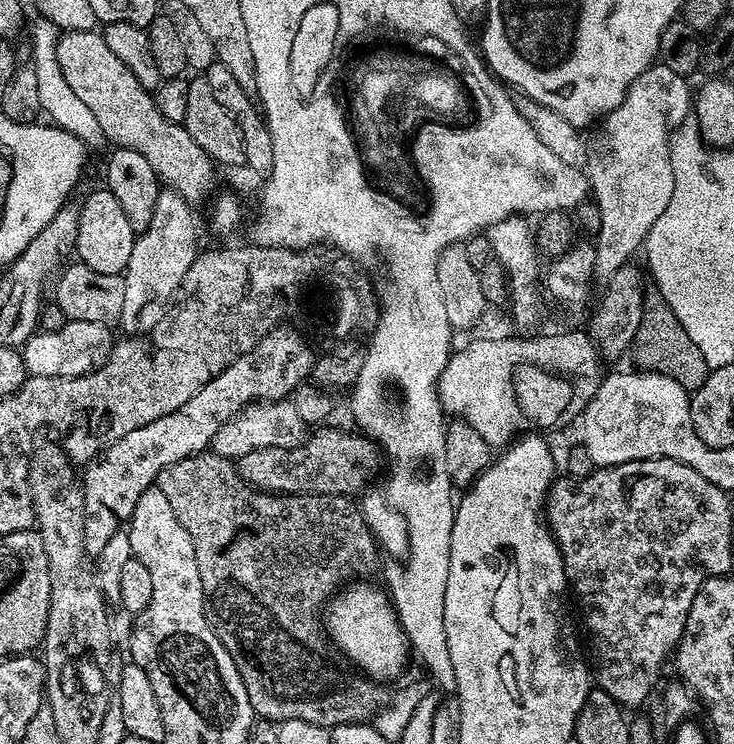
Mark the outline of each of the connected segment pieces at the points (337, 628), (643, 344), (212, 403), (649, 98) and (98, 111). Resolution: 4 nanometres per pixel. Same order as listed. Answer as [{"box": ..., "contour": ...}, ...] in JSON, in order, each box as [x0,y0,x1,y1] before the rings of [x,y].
[{"box":[326,582,410,682],"contour":[[[372,582],[349,583],[348,589],[345,587],[343,590],[337,591],[334,598],[328,600],[326,604],[326,616],[328,614],[326,633],[336,648],[344,653],[344,657],[365,676],[372,680],[389,682],[388,680],[396,680],[403,674],[404,667],[408,664],[408,656],[410,658],[410,647],[388,592],[383,587],[375,588],[374,585],[368,583]]]},{"box":[628,285,711,394],"contour":[[[655,285],[645,287],[642,306],[642,319],[638,330],[632,339],[628,351],[633,364],[639,371],[661,372],[678,382],[689,394],[701,388],[702,383],[709,377],[711,368],[702,350],[691,341],[686,330],[682,329],[681,322],[675,317],[674,312],[667,306],[666,300]]]},{"box":[82,326,318,558],"contour":[[[277,326],[263,333],[255,348],[251,348],[246,354],[230,362],[230,366],[226,366],[226,370],[222,370],[218,378],[206,382],[206,386],[202,386],[202,390],[198,390],[198,394],[194,394],[194,398],[190,398],[186,406],[178,406],[178,410],[162,418],[154,418],[154,422],[146,426],[138,426],[138,430],[130,430],[130,434],[122,434],[122,438],[109,444],[99,456],[88,461],[82,472],[82,491],[84,494],[84,545],[89,556],[97,558],[112,535],[121,531],[122,522],[131,520],[134,508],[138,506],[138,498],[142,498],[142,494],[146,494],[146,490],[159,481],[164,468],[169,468],[182,458],[197,456],[205,451],[211,445],[217,430],[232,417],[240,415],[240,411],[247,408],[249,404],[291,397],[296,389],[311,377],[318,356],[312,353],[312,348],[302,333],[284,327],[286,326]]]},{"box":[586,62,694,282],"contour":[[[656,62],[647,68],[630,86],[626,98],[612,113],[595,125],[592,137],[587,137],[588,164],[586,173],[598,214],[602,214],[600,231],[594,240],[594,272],[607,282],[622,265],[633,259],[632,255],[644,247],[650,228],[658,221],[669,205],[674,192],[674,172],[671,169],[671,142],[669,135],[677,126],[689,119],[694,104],[693,93],[688,93],[689,81],[674,74],[665,64]]]},{"box":[57,31,218,206],"contour":[[[65,31],[57,42],[57,60],[70,88],[86,102],[86,106],[90,106],[91,113],[104,132],[105,141],[118,148],[138,150],[138,154],[142,154],[142,158],[154,166],[154,174],[160,179],[161,185],[182,194],[182,198],[186,198],[193,206],[217,191],[218,168],[206,150],[202,150],[202,146],[190,138],[183,124],[162,118],[155,95],[147,92],[142,82],[134,78],[130,66],[126,66],[126,62],[122,62],[122,58],[118,58],[110,46],[106,46],[99,31]]]}]

